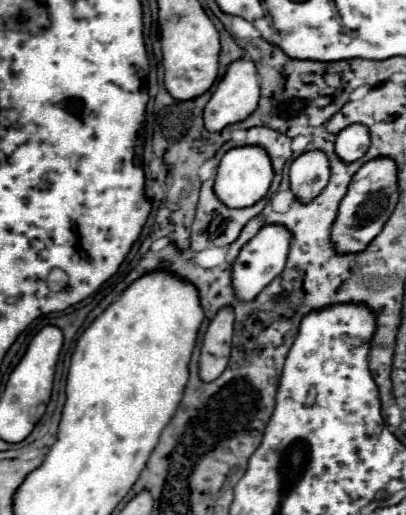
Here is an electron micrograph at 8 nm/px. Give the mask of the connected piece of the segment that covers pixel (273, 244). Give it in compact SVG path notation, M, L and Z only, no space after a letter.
M272 223L272 225L264 225L256 233L256 237L242 247L242 251L234 263L234 271L232 271L232 285L234 285L238 299L242 299L242 301L254 299L276 275L282 273L282 269L286 265L290 241L292 241L292 233L284 225Z

